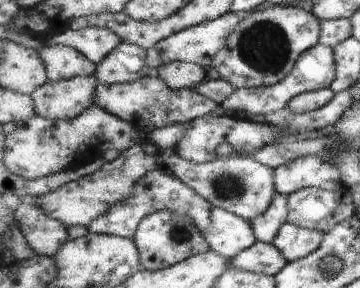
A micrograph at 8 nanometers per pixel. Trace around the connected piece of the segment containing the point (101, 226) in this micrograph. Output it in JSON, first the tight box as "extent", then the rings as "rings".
{"extent":[89,169,258,260],"rings":[[[157,169],[155,172],[149,172],[147,178],[139,182],[139,188],[135,188],[135,194],[129,196],[125,202],[111,208],[109,214],[99,216],[89,230],[92,233],[111,234],[119,237],[128,237],[135,239],[139,226],[147,216],[155,214],[159,210],[169,210],[169,212],[181,212],[183,216],[191,216],[197,228],[205,234],[211,249],[229,260],[234,260],[241,254],[258,244],[258,237],[255,235],[253,225],[250,220],[245,220],[237,214],[213,206],[207,198],[203,198],[199,192],[195,192],[189,184],[185,184],[178,177],[171,176],[170,173],[163,173],[163,170]]]}

